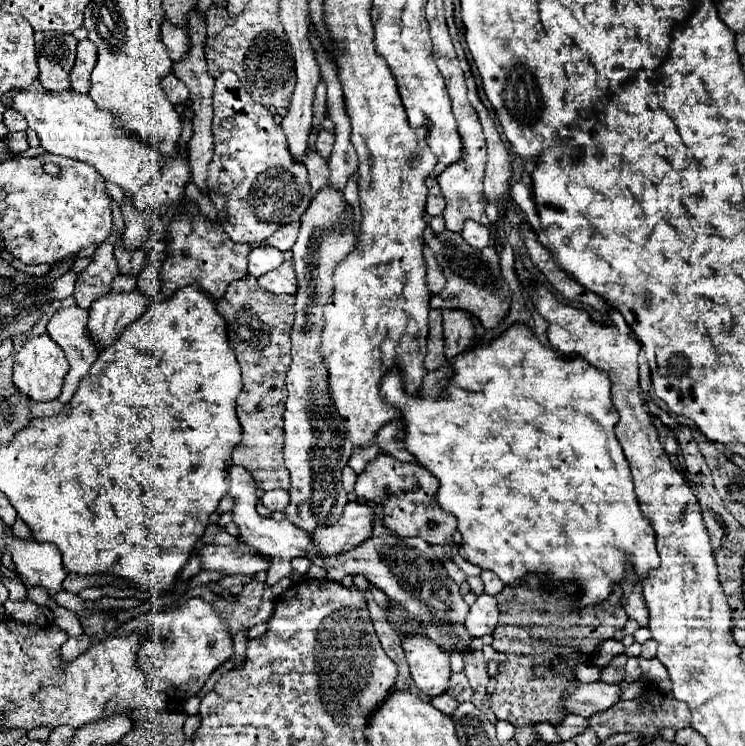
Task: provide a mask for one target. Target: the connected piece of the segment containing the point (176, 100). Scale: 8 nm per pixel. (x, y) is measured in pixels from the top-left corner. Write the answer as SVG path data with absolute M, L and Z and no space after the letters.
M174 74L166 76L164 82L162 82L162 88L166 92L166 98L172 102L172 104L184 104L190 96L190 90L186 88L186 84L182 84L182 80L178 80Z

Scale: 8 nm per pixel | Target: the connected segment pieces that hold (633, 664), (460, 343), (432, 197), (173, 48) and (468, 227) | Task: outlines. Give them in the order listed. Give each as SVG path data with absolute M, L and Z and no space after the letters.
M629 657L627 660L625 669L625 680L627 682L634 682L638 680L639 676L642 674L639 667L638 657Z
M446 308L442 312L444 318L444 342L446 342L446 358L456 356L456 352L466 350L476 338L476 324L466 310Z
M436 180L428 182L428 206L426 206L426 212L430 216L436 216L436 214L444 212L444 206L446 204L444 204L444 196L442 196L442 192L438 188L438 182Z
M166 20L160 24L160 32L164 38L164 44L168 48L168 56L172 62L180 62L190 52L190 38L188 32L182 28L176 28L168 24Z
M466 220L464 230L462 230L462 238L476 250L482 250L490 244L490 232L486 230L484 224L474 222L474 220Z

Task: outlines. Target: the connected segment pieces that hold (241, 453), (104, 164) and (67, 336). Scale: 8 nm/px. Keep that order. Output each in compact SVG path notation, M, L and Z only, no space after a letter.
M246 276L238 282L232 282L222 300L218 300L216 308L228 322L228 340L232 350L236 352L236 360L242 368L244 388L236 400L236 414L242 424L242 440L234 448L232 462L244 466L254 476L256 486L262 492L268 490L290 490L290 472L284 466L284 410L286 410L286 372L290 366L290 330L294 322L294 294L270 294L262 290L256 278Z
M72 88L64 92L16 90L10 108L26 118L46 152L92 164L106 180L118 184L132 198L136 208L148 208L152 216L162 216L170 210L170 204L184 200L184 186L192 178L188 160L182 160L180 154L166 158L154 152L150 144L142 144L128 132L116 128L114 118L94 108L88 94L80 94Z
M80 306L60 308L48 322L48 336L64 350L70 372L64 378L64 388L58 400L68 404L74 396L80 380L88 374L92 362L98 358L98 350L86 334L86 318L88 310Z

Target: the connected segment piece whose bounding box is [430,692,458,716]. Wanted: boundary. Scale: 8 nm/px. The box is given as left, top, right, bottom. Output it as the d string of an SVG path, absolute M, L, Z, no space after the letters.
M446 692L430 698L430 702L432 702L432 706L436 706L440 712L444 712L444 714L448 714L448 716L452 716L452 714L454 714L454 708L458 706L458 702L456 702L452 696L448 696Z

